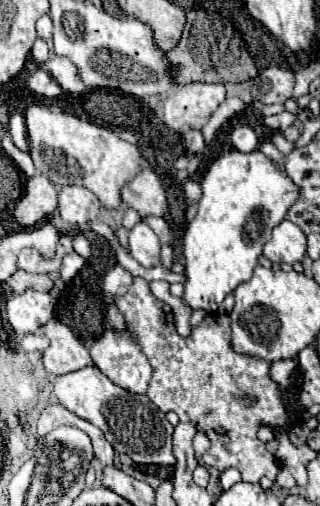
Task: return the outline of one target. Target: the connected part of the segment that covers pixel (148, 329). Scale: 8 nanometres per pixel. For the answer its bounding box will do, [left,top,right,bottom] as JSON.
[115,277,287,483]

